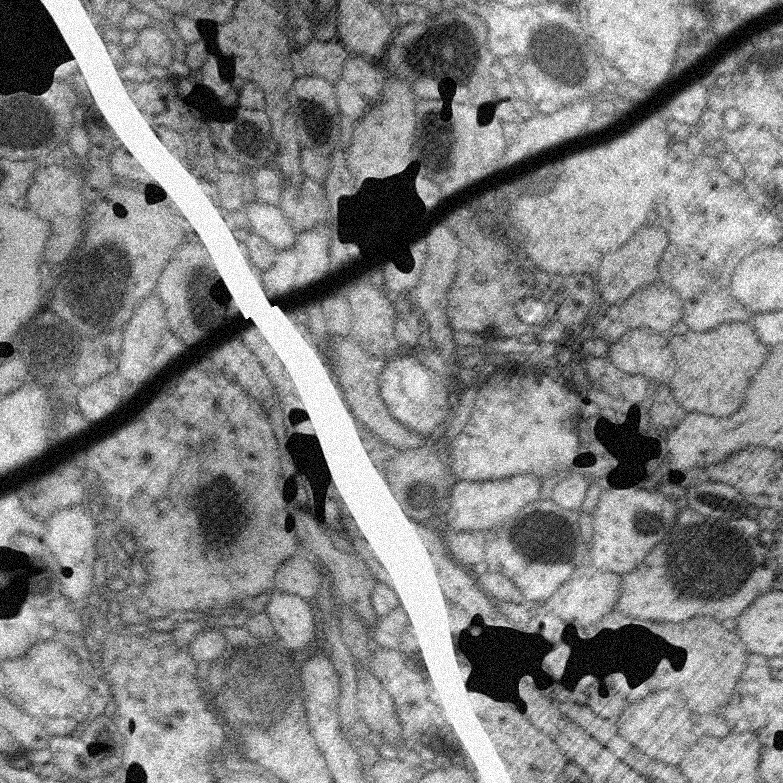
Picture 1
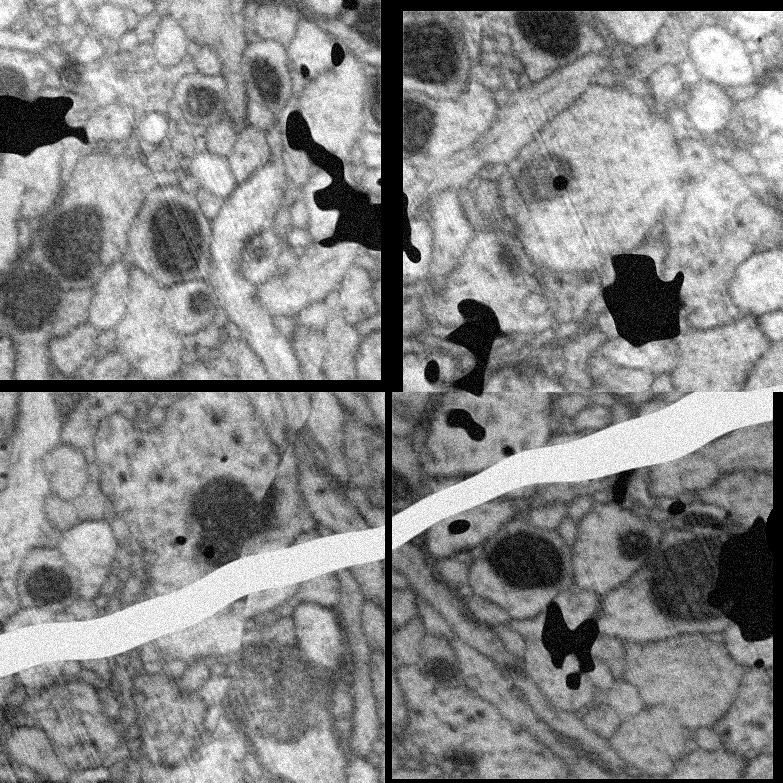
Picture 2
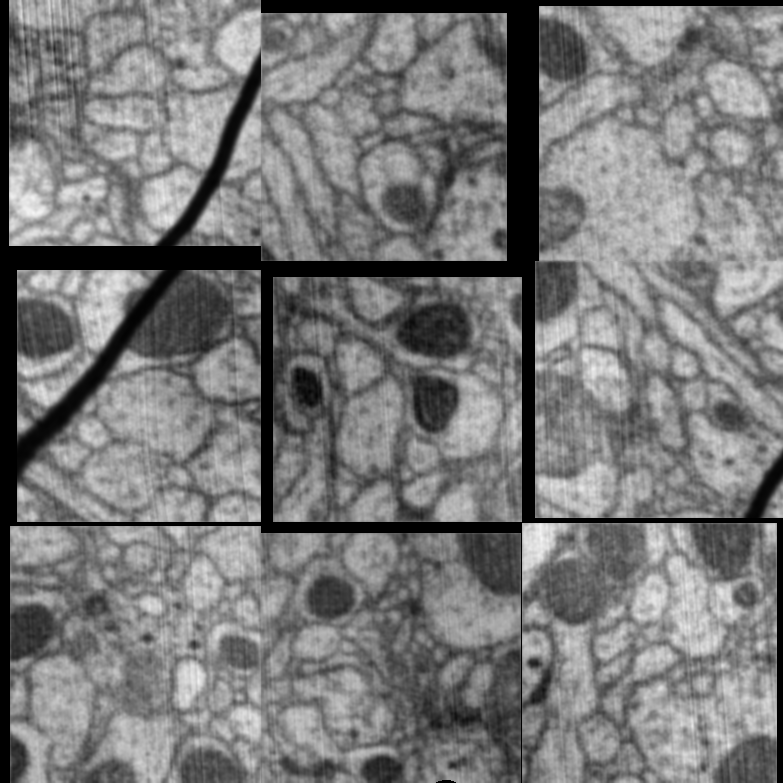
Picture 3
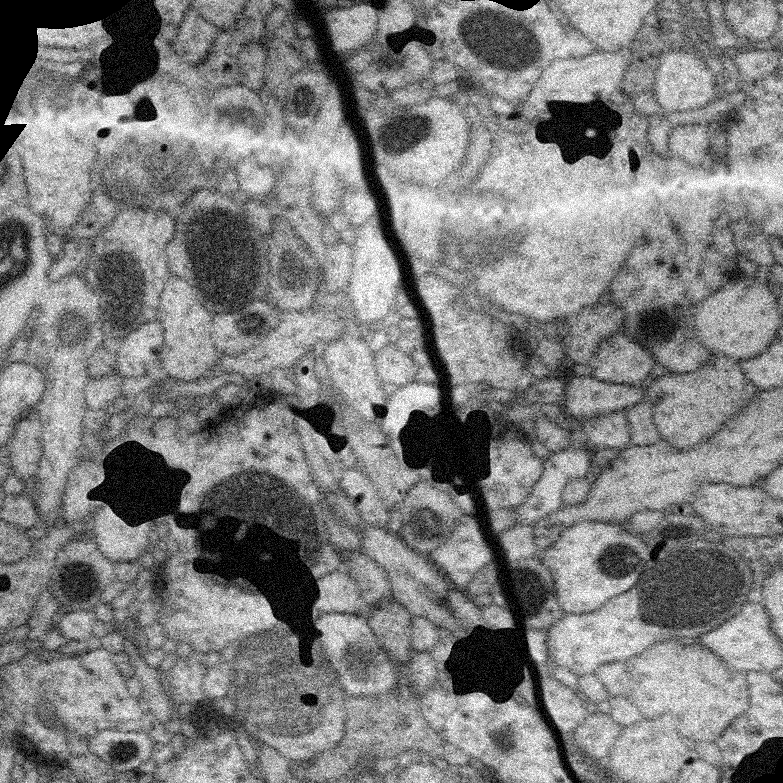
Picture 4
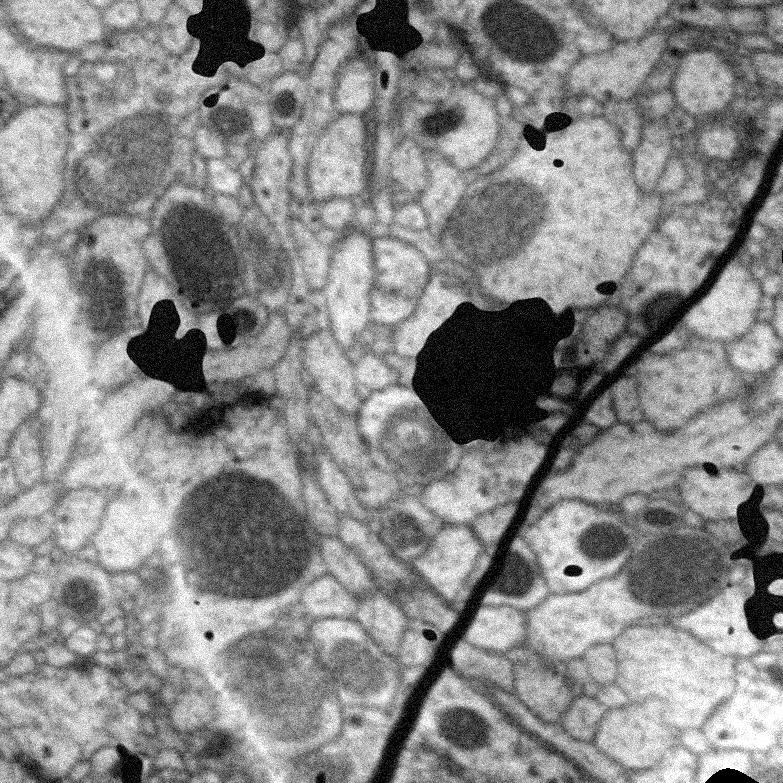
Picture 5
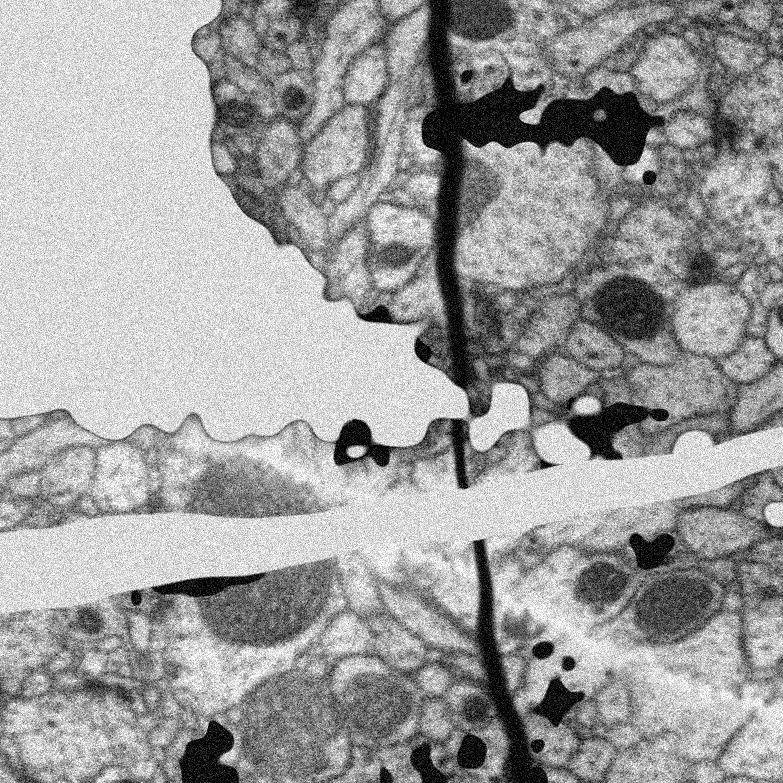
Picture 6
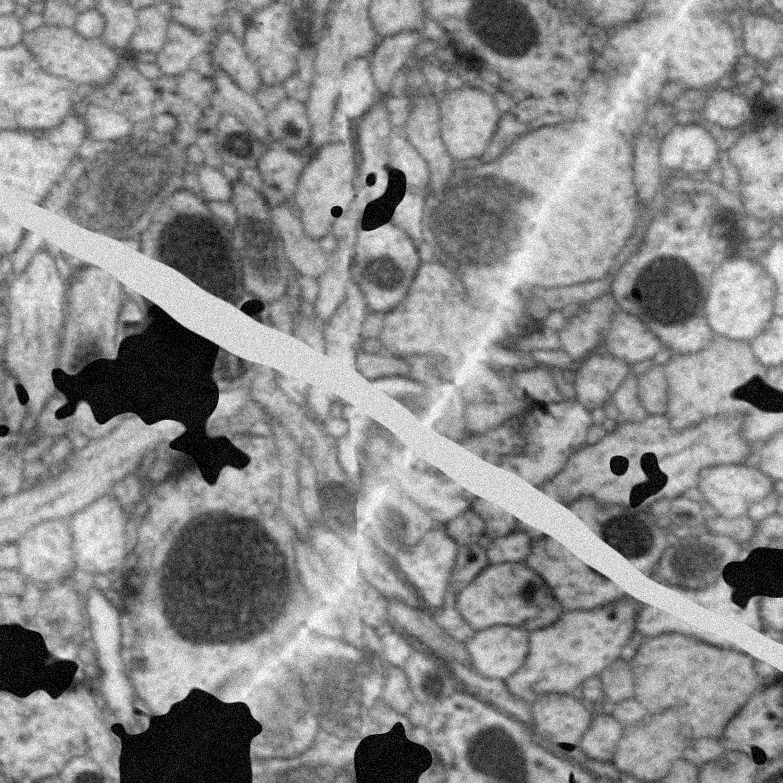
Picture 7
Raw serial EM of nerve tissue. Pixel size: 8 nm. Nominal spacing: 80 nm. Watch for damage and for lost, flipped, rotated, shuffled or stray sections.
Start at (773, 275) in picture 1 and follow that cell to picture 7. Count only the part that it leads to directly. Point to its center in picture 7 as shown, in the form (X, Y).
(740, 304)

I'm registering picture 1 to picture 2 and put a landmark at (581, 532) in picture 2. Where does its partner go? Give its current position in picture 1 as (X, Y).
(595, 515)

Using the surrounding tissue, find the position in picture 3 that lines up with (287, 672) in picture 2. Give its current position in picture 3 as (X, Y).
(564, 405)

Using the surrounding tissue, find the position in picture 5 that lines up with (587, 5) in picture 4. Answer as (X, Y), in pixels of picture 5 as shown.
(609, 0)

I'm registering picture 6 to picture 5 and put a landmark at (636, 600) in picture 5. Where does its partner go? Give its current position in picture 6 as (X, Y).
(634, 635)

